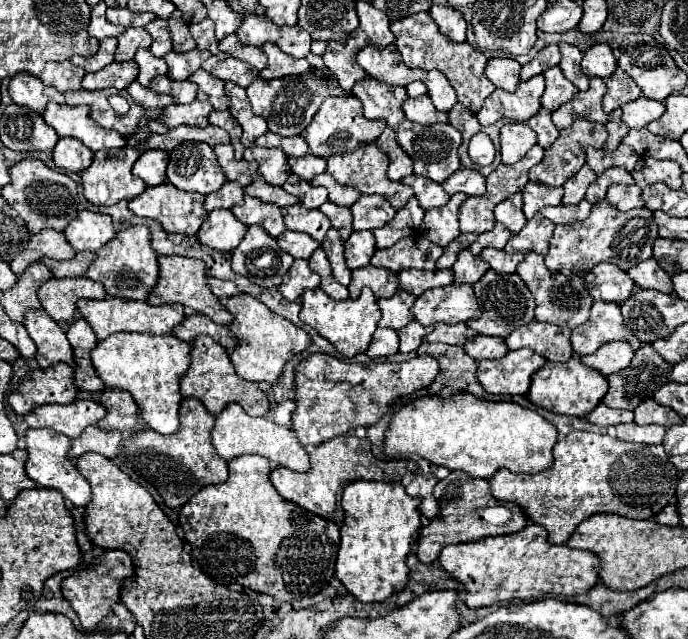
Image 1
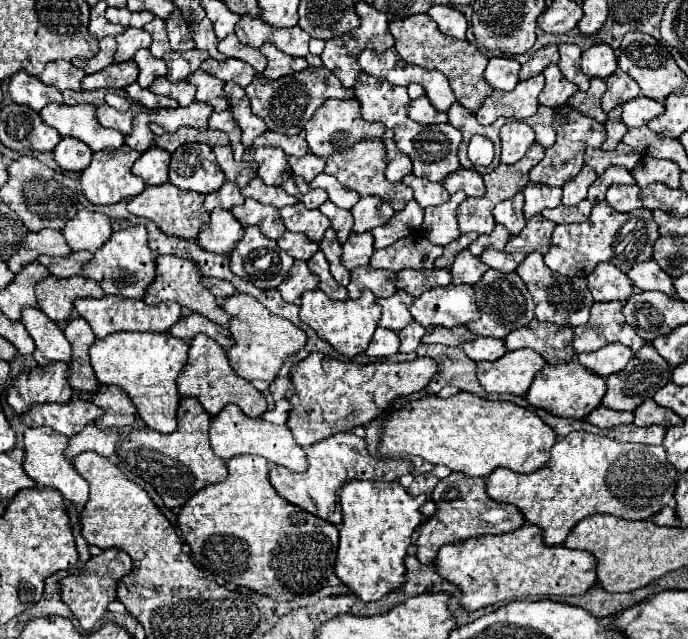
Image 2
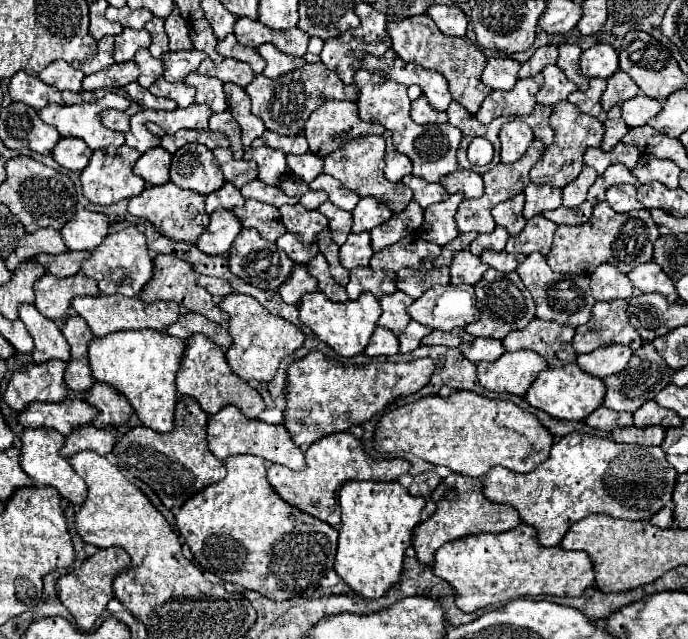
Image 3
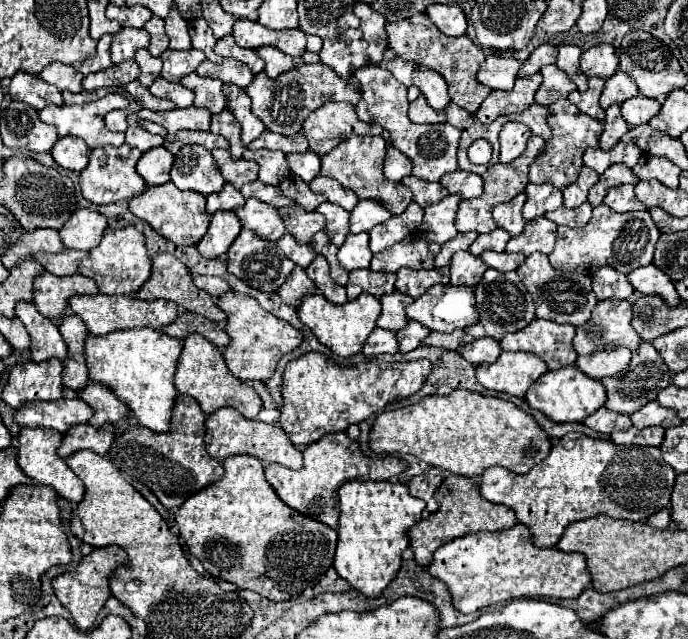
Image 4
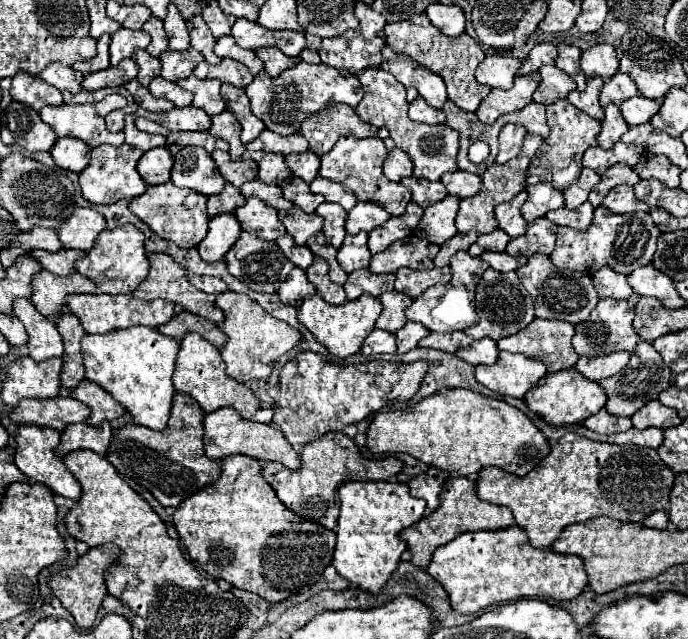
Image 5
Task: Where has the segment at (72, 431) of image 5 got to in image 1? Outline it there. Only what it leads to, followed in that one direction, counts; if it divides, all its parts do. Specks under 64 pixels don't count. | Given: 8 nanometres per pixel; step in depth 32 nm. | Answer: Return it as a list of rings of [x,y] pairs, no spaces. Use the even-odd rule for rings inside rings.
[[[88,426],[78,438],[72,440],[68,458],[76,460],[86,452],[98,452],[106,458],[114,458],[118,454],[122,434],[118,430],[100,430],[98,426]]]

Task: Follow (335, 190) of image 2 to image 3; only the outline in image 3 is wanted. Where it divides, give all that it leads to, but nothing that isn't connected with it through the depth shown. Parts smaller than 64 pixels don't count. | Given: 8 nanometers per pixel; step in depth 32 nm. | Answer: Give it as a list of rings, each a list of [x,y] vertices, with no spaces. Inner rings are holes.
[[[320,174],[318,178],[314,178],[310,182],[310,188],[312,190],[324,190],[328,194],[328,200],[336,206],[340,206],[342,210],[354,210],[354,206],[358,204],[358,196],[354,192],[350,192],[348,188],[344,188],[342,184],[338,184],[338,180],[326,176],[326,174]]]

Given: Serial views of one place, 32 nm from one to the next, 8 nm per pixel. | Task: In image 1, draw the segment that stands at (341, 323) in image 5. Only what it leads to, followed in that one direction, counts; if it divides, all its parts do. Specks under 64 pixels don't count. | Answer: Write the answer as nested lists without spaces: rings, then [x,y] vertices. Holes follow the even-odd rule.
[[[320,288],[316,290],[306,290],[302,294],[302,310],[300,310],[300,320],[308,326],[312,326],[322,338],[326,338],[342,356],[352,358],[356,354],[366,352],[374,330],[378,328],[380,320],[380,308],[376,304],[376,296],[370,292],[370,288],[364,288],[360,298],[352,300],[334,300],[326,296]]]

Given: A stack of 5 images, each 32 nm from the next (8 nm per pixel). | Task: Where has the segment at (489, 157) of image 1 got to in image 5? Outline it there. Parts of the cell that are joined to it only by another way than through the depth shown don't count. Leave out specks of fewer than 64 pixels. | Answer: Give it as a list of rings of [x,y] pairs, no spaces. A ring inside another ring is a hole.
[[[478,142],[478,144],[472,144],[470,146],[470,160],[474,160],[474,162],[484,162],[486,158],[488,158],[488,144],[482,144],[482,142]]]

